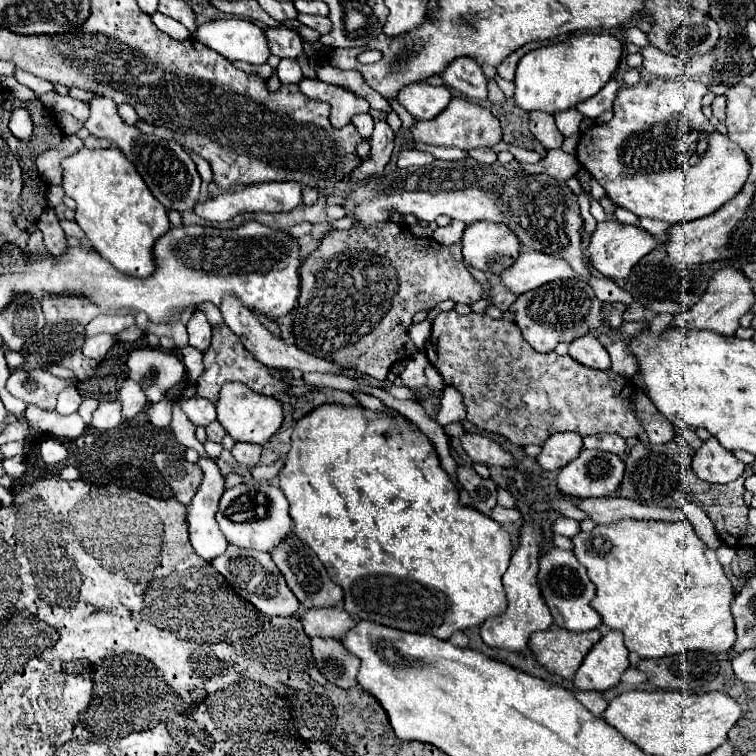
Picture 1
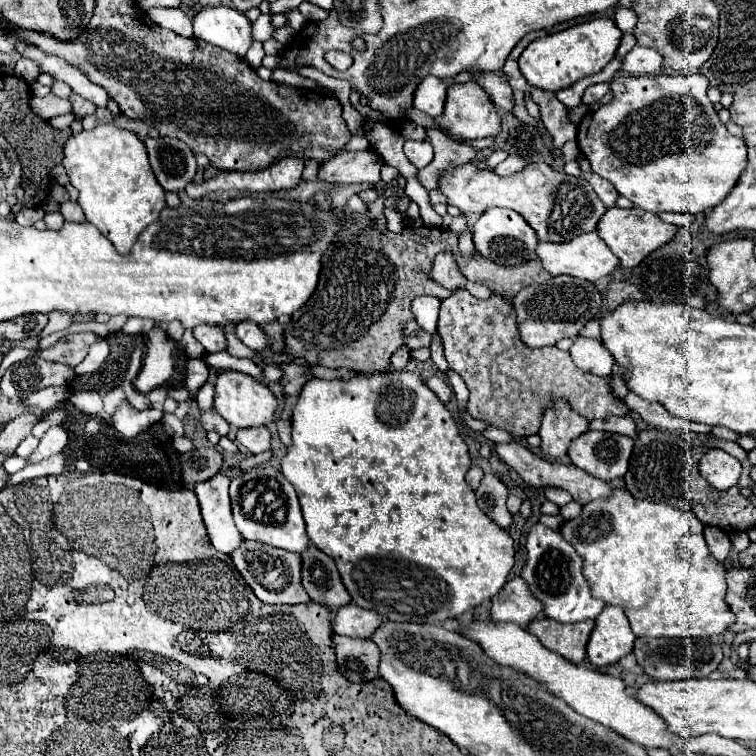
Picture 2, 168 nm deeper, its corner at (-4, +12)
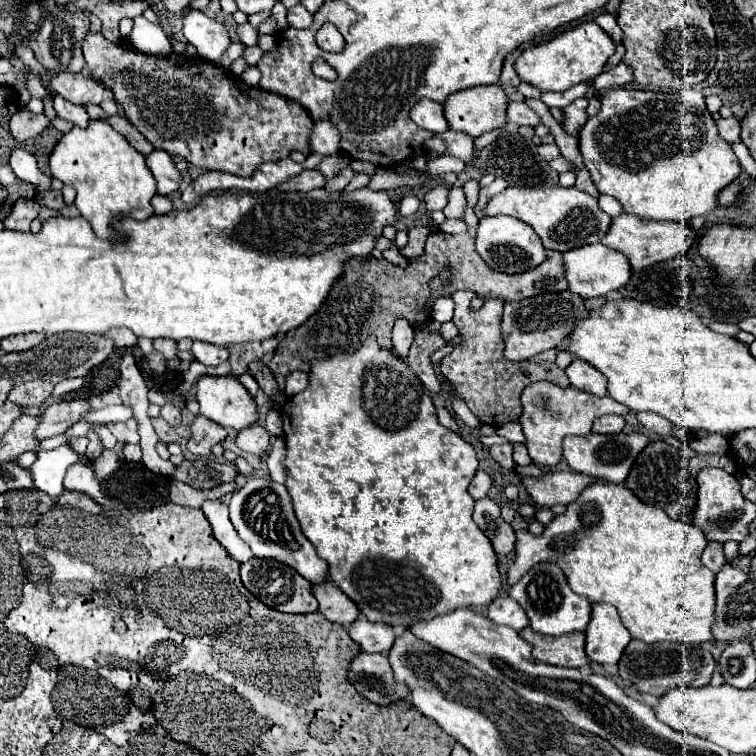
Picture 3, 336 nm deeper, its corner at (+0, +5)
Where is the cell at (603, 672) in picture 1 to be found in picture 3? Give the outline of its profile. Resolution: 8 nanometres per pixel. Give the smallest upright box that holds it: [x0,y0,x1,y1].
[585,603,631,665]

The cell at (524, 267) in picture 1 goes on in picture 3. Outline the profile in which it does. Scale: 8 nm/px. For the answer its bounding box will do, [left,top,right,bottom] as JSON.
[561,243,631,299]

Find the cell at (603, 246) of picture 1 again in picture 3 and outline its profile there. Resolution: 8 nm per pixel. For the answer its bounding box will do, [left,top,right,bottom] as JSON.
[601,213,695,271]

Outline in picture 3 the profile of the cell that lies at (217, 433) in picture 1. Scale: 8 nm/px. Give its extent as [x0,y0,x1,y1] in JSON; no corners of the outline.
[187,415,227,457]

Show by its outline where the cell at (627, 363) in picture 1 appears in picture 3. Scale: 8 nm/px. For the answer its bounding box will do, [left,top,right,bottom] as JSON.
[521,381,629,467]

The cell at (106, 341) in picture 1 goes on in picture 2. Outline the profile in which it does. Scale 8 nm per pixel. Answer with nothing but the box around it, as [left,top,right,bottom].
[73,340,109,376]

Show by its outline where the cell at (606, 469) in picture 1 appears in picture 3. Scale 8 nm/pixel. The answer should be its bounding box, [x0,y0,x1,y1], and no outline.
[563,433,649,483]

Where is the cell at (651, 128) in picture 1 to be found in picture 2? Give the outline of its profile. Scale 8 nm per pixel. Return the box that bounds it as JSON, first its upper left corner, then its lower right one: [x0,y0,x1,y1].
[577,74,747,214]

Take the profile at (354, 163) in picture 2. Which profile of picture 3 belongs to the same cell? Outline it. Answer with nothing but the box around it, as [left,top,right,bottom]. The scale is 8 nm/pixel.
[279,169,327,193]

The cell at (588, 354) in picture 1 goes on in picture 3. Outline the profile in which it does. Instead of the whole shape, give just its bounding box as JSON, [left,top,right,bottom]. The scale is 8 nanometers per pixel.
[565,359,607,395]

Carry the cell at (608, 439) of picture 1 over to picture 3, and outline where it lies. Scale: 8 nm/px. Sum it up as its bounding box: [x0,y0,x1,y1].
[593,415,625,433]

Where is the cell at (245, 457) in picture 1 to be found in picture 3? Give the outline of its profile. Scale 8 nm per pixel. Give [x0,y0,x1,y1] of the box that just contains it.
[235,423,269,457]

